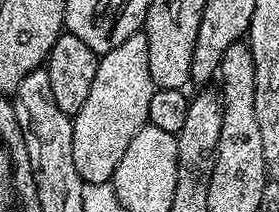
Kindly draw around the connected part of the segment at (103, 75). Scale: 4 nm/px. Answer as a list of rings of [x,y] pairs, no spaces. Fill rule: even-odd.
[[[139,30],[132,34],[132,38],[124,38],[120,46],[101,53],[88,98],[84,98],[84,106],[80,106],[72,118],[72,162],[76,162],[76,174],[80,174],[83,184],[108,184],[113,181],[116,166],[120,166],[124,150],[128,150],[128,142],[132,142],[132,138],[136,138],[136,134],[148,122],[148,106],[151,105],[154,91],[152,73],[148,71],[148,38],[145,31]]]

